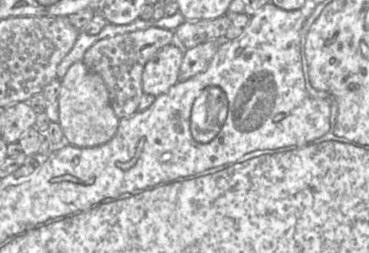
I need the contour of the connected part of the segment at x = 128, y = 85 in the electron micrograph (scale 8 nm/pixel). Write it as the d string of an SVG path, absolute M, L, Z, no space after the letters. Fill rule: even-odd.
M151 27L99 40L85 52L82 61L88 69L103 79L111 106L119 119L139 112L138 105L144 93L142 89L144 67L158 50L169 44L177 44L174 31Z

